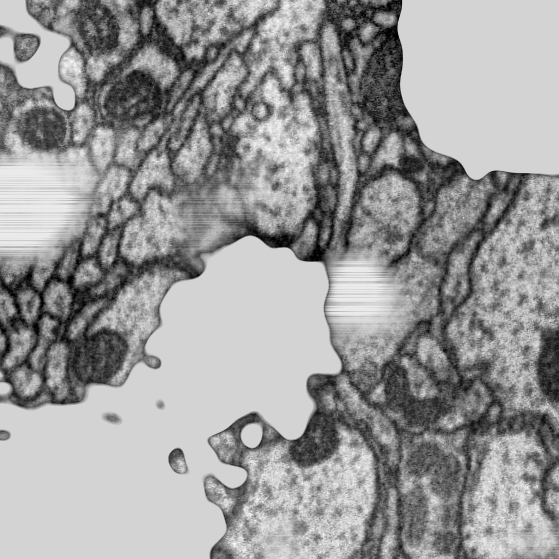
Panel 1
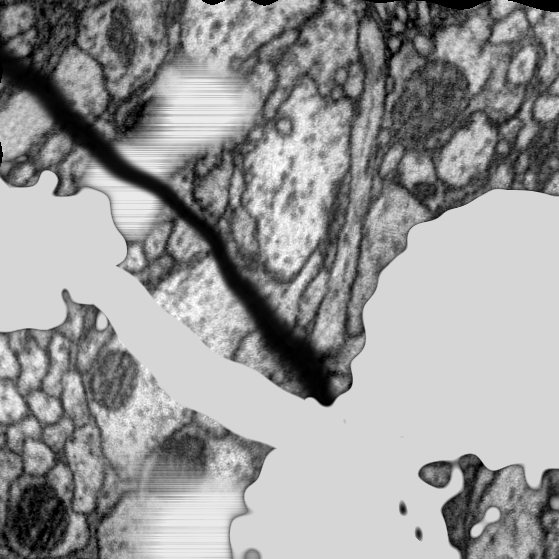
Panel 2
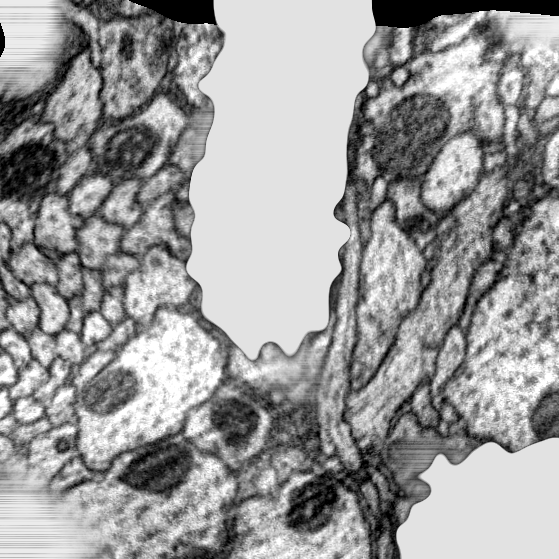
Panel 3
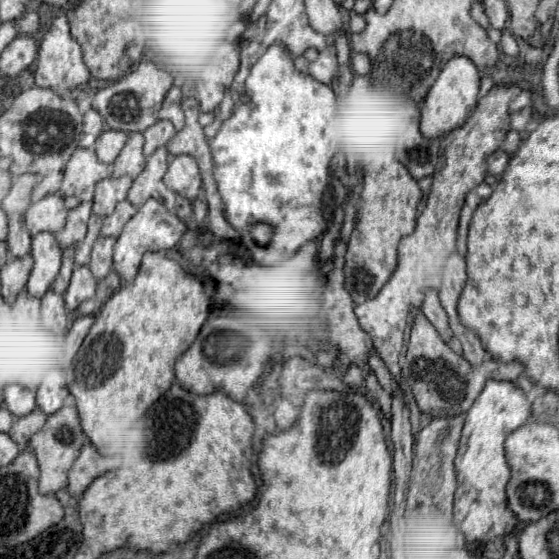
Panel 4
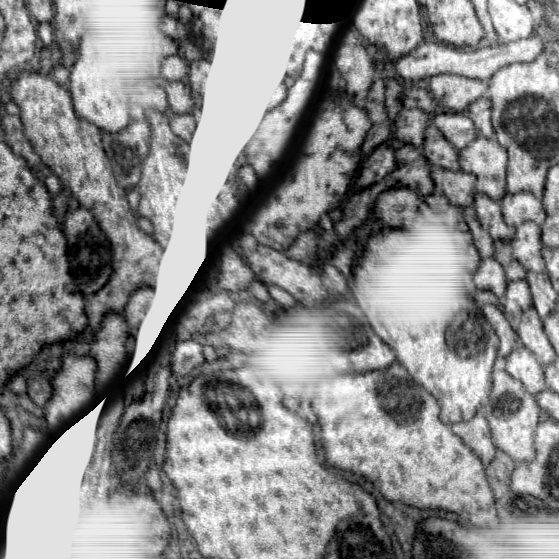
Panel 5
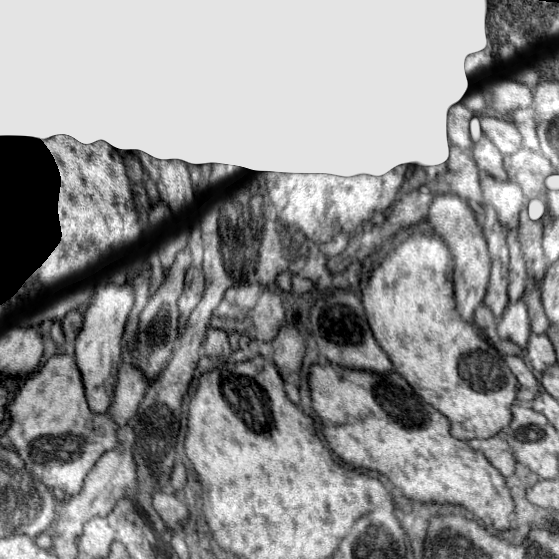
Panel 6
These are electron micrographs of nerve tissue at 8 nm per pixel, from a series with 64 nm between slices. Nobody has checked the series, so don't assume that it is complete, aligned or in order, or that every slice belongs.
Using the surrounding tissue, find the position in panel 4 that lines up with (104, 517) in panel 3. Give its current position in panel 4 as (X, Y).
(126, 507)

